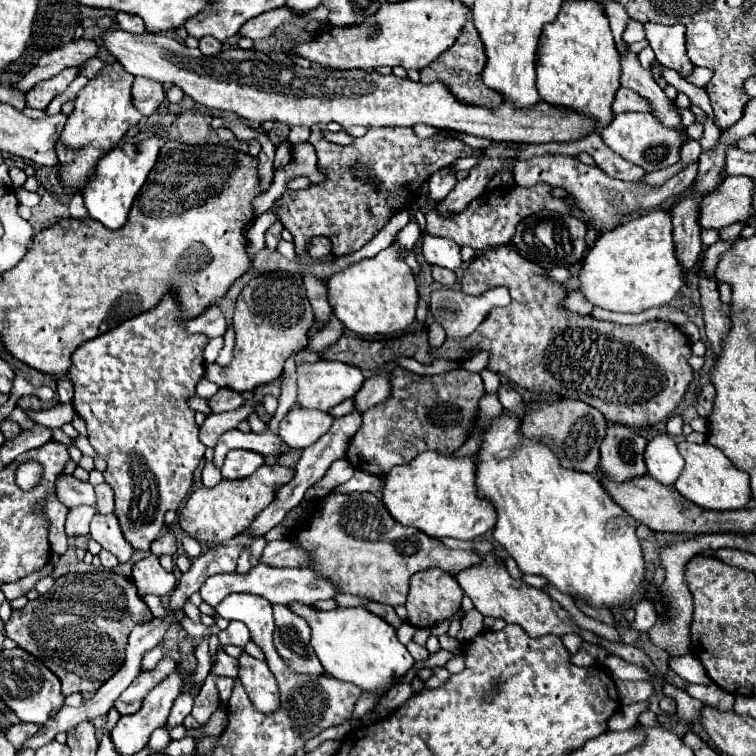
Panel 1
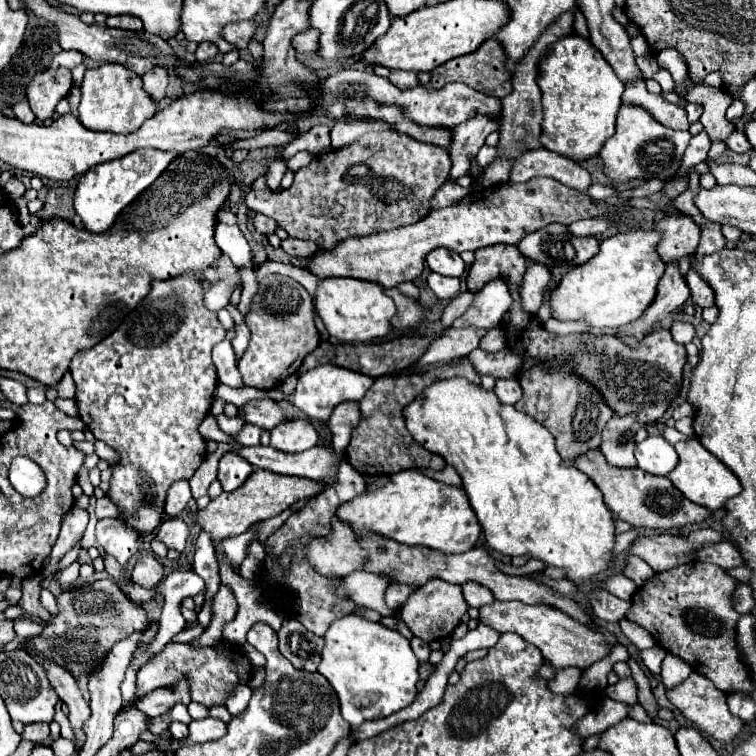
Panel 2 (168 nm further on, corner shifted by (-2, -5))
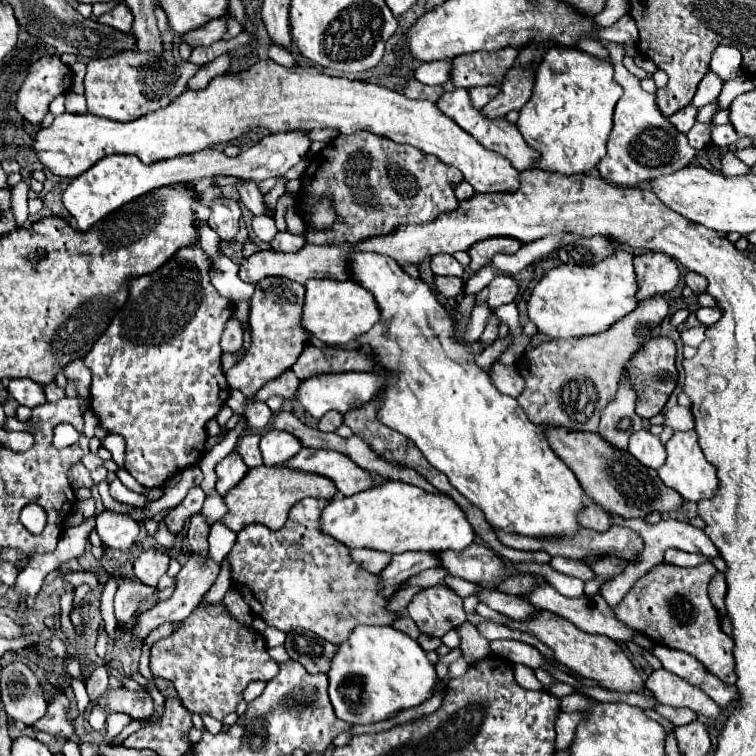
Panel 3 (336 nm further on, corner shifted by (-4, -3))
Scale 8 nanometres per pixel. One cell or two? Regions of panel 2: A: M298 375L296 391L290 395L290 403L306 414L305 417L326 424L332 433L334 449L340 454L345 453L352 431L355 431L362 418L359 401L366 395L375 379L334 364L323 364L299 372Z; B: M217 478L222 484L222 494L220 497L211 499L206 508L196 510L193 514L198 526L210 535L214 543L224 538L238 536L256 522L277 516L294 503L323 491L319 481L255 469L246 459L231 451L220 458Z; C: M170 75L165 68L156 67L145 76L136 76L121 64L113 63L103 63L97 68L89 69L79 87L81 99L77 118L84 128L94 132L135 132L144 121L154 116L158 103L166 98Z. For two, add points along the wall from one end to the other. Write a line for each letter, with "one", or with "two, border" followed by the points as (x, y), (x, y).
A: two, border (358, 401), (342, 401), (334, 409), (326, 423)
B: two, border (255, 469), (240, 485), (229, 491), (223, 491)
C: two, border (141, 77), (143, 89), (157, 103)

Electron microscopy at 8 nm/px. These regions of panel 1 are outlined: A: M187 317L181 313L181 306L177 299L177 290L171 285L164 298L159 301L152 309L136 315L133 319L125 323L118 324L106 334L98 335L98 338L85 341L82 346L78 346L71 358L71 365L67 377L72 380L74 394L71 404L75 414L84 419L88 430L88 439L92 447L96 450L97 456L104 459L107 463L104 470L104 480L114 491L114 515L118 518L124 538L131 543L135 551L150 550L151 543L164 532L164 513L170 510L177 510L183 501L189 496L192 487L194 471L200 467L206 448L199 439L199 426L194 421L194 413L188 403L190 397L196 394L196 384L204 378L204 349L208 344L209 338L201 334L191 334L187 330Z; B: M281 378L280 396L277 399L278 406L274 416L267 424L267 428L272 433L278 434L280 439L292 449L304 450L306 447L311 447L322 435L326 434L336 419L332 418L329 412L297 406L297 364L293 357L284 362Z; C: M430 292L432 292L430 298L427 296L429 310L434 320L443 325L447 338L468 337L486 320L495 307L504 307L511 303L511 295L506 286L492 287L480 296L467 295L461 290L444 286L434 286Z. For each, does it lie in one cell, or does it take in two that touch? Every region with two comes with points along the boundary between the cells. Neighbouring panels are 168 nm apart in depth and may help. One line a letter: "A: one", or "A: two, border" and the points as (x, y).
A: one
B: two, border (296, 406), (294, 405), (279, 420), (276, 428), (277, 433)
C: one

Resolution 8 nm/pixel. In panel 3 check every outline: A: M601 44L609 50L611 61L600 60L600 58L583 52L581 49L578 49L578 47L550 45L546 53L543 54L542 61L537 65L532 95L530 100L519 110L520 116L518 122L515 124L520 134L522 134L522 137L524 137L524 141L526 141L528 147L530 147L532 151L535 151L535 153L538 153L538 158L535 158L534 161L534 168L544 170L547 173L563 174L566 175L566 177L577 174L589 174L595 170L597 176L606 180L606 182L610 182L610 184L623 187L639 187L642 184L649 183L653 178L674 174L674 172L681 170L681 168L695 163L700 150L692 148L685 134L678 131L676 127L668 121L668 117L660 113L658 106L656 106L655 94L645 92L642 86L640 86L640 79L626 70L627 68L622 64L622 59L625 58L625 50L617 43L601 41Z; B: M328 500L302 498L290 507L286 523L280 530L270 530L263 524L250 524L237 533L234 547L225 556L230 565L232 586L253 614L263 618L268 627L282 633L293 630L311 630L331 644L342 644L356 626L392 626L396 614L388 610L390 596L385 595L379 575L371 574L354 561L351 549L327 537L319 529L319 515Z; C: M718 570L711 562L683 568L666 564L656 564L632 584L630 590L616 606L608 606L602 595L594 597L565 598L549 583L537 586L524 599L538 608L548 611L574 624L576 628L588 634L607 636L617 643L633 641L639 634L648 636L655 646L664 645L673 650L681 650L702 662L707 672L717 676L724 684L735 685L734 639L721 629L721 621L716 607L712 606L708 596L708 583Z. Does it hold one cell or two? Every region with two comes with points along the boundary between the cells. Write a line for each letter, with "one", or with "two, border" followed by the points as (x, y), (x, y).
A: two, border (611, 61), (613, 79), (622, 93), (614, 105), (605, 153), (595, 170)
B: one
C: two, border (613, 607), (613, 613), (623, 623), (639, 632)

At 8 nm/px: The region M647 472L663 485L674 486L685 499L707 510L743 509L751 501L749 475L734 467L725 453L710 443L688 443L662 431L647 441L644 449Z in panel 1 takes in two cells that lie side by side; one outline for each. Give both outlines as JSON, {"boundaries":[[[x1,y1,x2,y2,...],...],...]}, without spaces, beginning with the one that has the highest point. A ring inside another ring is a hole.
{"boundaries":[[[662,431,647,441,644,463,647,472,663,485,673,486,683,469,684,458,677,449,678,439]],[[678,439,677,449,684,458,683,469,673,486,685,499,707,510,726,511,743,509,751,501,749,475,734,467,725,453,710,443,688,443]]]}

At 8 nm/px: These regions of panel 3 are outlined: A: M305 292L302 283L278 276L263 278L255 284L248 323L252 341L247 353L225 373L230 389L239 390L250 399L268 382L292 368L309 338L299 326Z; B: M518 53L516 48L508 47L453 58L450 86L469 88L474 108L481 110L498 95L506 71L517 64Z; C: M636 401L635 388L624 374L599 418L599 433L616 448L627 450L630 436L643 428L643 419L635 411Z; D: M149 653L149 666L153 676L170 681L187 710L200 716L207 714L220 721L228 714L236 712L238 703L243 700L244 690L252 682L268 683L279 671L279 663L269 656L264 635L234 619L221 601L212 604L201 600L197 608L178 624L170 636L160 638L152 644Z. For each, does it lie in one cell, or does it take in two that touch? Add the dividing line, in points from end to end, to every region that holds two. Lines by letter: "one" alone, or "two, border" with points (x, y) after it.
A: one
B: two, border (499, 87), (497, 85), (475, 85), (469, 88)
C: one
D: one

